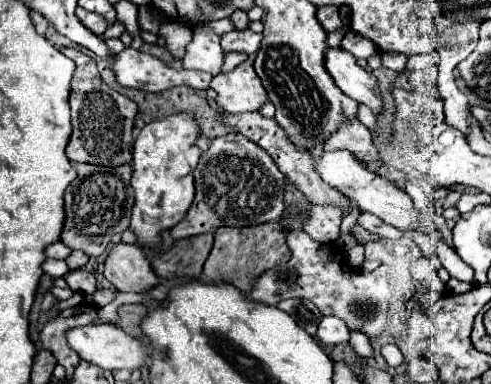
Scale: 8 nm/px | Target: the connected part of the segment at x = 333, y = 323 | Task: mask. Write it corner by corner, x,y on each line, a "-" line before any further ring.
324,316
318,324
318,338
324,344
340,344
350,340
350,330
342,318
336,316

